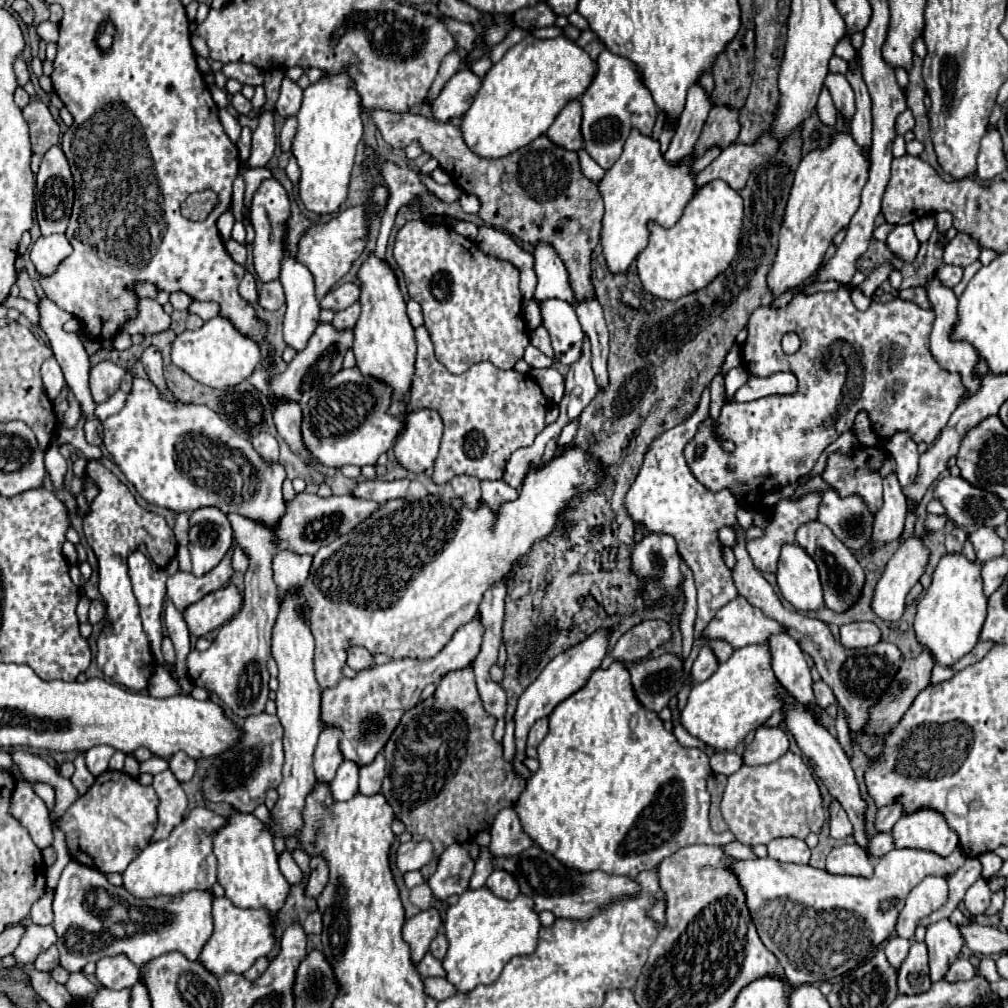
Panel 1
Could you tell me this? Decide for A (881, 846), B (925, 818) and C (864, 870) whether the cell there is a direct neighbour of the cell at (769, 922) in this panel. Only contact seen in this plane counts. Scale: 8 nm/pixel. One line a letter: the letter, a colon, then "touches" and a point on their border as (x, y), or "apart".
A: touches (883, 854)
B: touches (927, 851)
C: touches (851, 875)

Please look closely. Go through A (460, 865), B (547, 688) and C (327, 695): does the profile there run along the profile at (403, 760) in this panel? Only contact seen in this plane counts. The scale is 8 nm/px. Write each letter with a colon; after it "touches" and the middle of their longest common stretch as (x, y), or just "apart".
A: touches (442, 853)
B: touches (517, 772)
C: touches (399, 722)

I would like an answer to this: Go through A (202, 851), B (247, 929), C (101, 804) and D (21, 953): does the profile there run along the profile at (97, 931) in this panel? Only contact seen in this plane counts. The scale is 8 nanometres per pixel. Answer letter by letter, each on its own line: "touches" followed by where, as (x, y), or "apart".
A: touches (161, 895)
B: touches (211, 929)
C: touches (88, 866)
D: touches (55, 933)

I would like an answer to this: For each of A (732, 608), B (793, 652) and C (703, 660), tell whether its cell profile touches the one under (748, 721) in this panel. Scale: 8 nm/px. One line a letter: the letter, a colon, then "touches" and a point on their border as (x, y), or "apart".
A: touches (748, 645)
B: touches (770, 659)
C: touches (709, 676)

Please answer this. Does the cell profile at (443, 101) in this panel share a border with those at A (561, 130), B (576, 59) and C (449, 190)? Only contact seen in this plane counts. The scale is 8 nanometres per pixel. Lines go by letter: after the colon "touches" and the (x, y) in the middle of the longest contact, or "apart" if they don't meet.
A: apart
B: touches (474, 97)
C: apart

